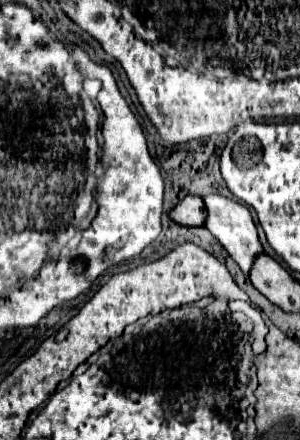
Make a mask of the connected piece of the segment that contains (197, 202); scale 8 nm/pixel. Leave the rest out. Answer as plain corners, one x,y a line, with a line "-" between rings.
186,196
172,212
172,220
182,226
204,226
206,208
200,196

